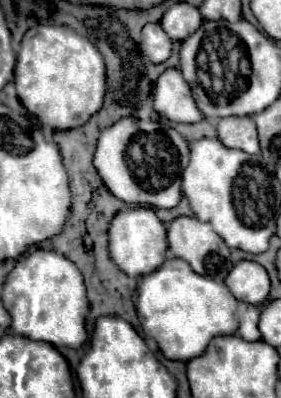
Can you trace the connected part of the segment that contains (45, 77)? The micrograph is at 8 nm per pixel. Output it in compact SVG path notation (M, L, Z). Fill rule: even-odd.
M36 25L26 31L16 61L16 91L28 113L52 129L84 125L100 107L106 93L104 59L86 37L64 25Z

